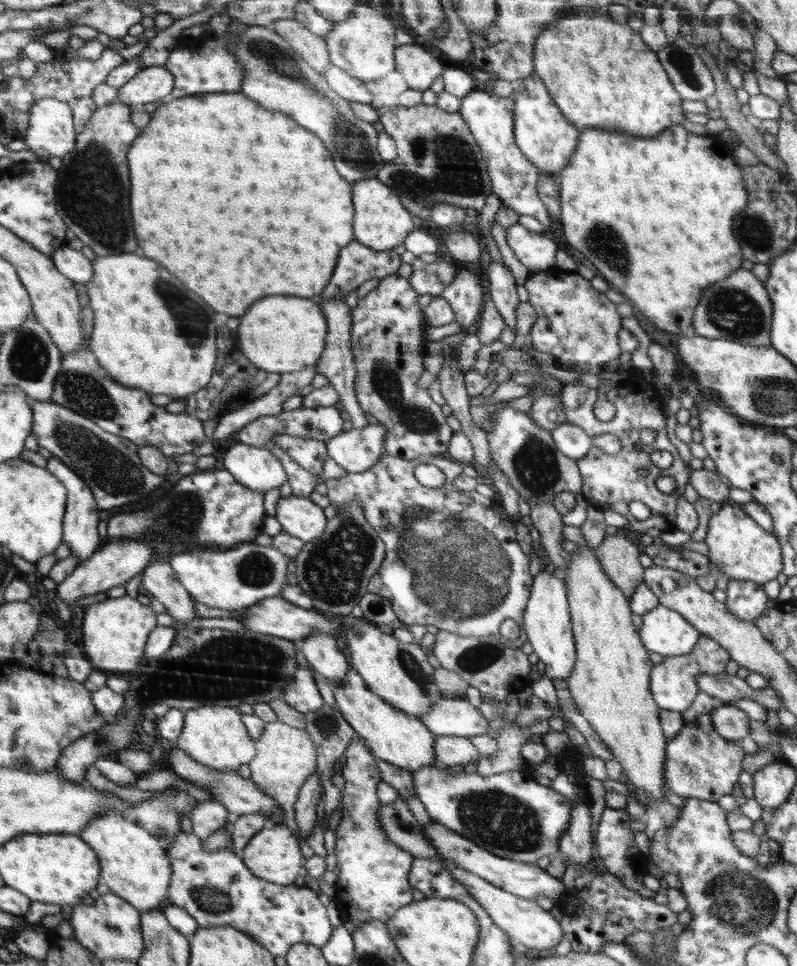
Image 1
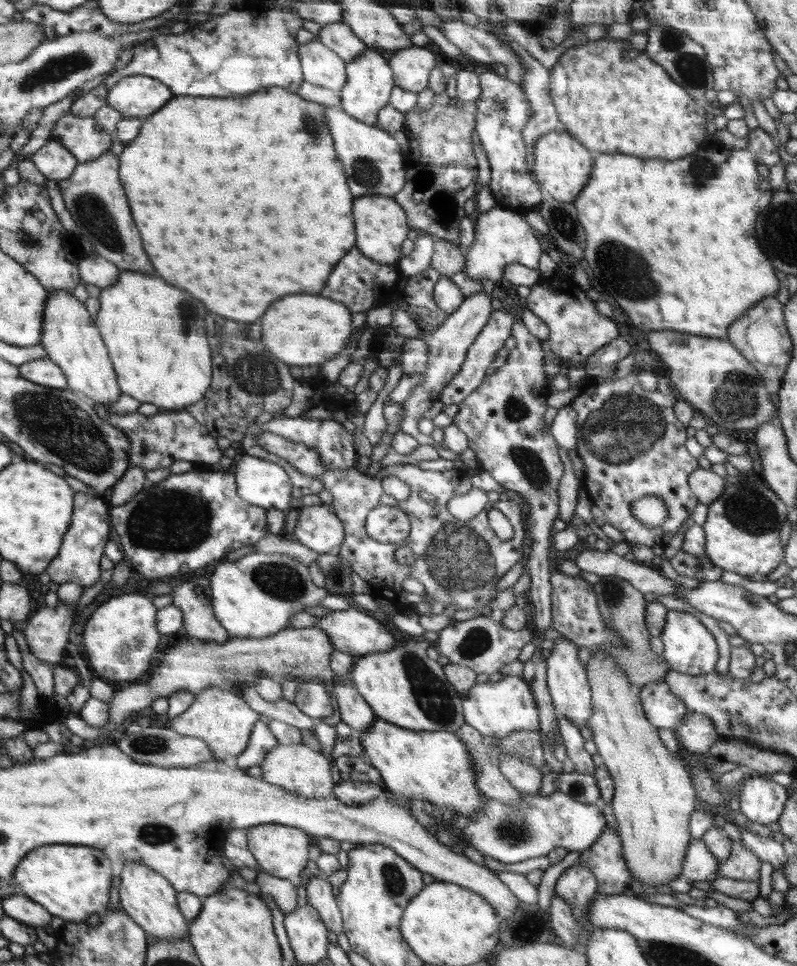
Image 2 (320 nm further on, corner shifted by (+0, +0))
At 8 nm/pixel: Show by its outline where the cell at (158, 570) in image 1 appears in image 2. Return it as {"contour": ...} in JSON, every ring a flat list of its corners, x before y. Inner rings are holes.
{"contour":[[206,576,173,587,172,605,183,612,183,627,190,638,224,644,231,637,217,620,213,608,211,588]]}

